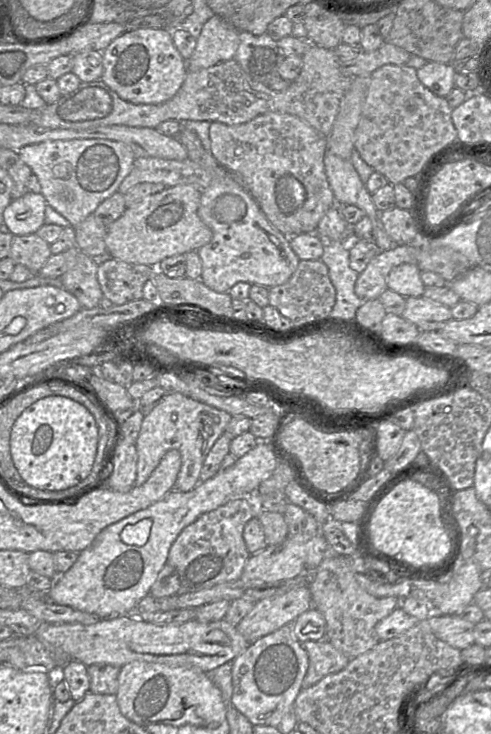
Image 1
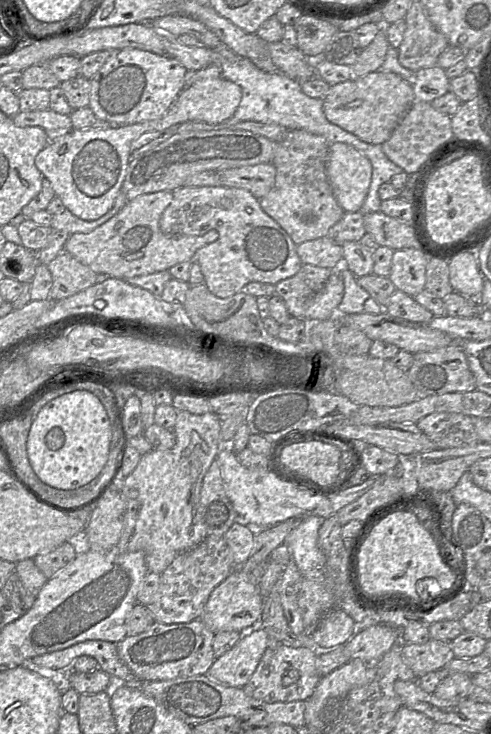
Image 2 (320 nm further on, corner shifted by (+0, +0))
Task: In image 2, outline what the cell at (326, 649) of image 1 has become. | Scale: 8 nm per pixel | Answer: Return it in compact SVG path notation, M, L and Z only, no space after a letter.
M271 640L243 689L248 696L267 703L306 701L322 678L316 668L316 658L317 649L293 648Z

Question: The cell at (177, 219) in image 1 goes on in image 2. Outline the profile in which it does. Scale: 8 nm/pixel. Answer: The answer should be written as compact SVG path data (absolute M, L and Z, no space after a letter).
M173 191L143 194L128 201L111 219L89 233L71 234L64 252L91 268L98 275L117 279L148 275L169 270L172 266L192 261L198 249L218 239L218 232L210 230L202 236L168 236L160 228L163 212L173 200Z

